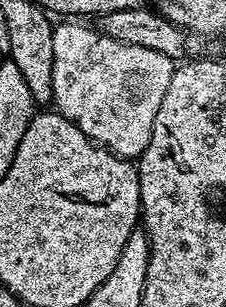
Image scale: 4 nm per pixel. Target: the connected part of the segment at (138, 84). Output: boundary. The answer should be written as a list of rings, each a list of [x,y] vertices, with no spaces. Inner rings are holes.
[[[61,21],[53,28],[54,79],[53,103],[63,117],[71,120],[82,133],[98,147],[105,147],[113,155],[136,160],[147,149],[155,125],[155,113],[163,105],[163,93],[171,85],[175,70],[174,60],[155,49],[141,48],[139,44],[121,43],[100,30],[92,31],[81,21]]]

